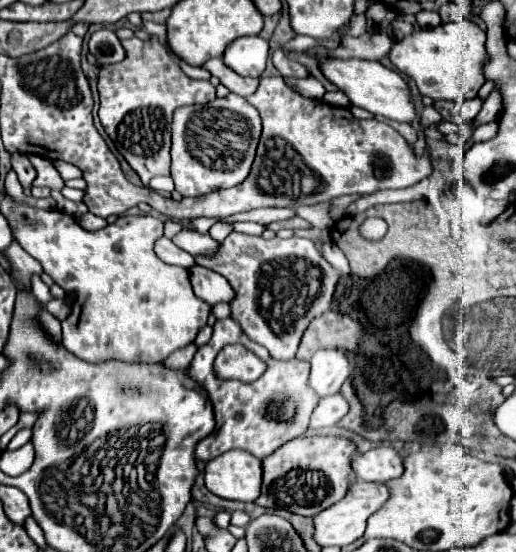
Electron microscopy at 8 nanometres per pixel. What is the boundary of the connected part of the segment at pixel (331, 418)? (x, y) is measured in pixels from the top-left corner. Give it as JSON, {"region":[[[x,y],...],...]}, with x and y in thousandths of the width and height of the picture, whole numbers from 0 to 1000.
{"region":[[[643,712],[643,716],[620,716],[620,730],[605,748],[601,759],[601,777],[616,777],[616,774],[640,774],[651,770],[671,748],[678,745],[674,726],[663,719],[663,712]]]}

